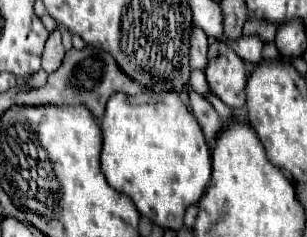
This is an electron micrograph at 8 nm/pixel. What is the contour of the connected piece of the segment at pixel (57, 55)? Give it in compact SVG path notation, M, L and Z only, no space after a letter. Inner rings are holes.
M56 29L54 33L50 33L46 45L44 45L44 53L42 53L42 69L46 73L52 73L60 67L64 59L64 47L60 41L60 29Z

